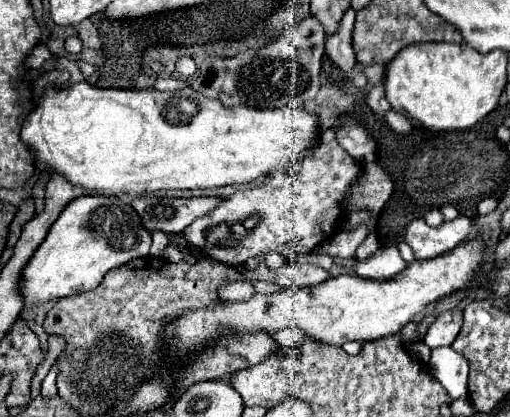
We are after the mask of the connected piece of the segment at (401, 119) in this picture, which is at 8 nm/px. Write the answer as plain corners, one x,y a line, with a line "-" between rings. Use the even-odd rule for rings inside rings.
388,111
388,113
386,113
386,121
388,121
388,125
394,127
394,131
398,131
400,135
402,135
402,133
408,135
408,133
412,131
412,123
410,123
404,115
396,115
394,111

